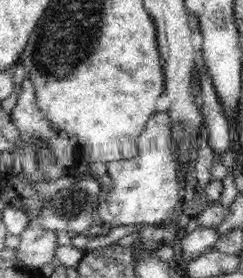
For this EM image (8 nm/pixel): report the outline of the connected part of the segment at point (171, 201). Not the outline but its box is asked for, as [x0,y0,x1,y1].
[98,111,179,227]

